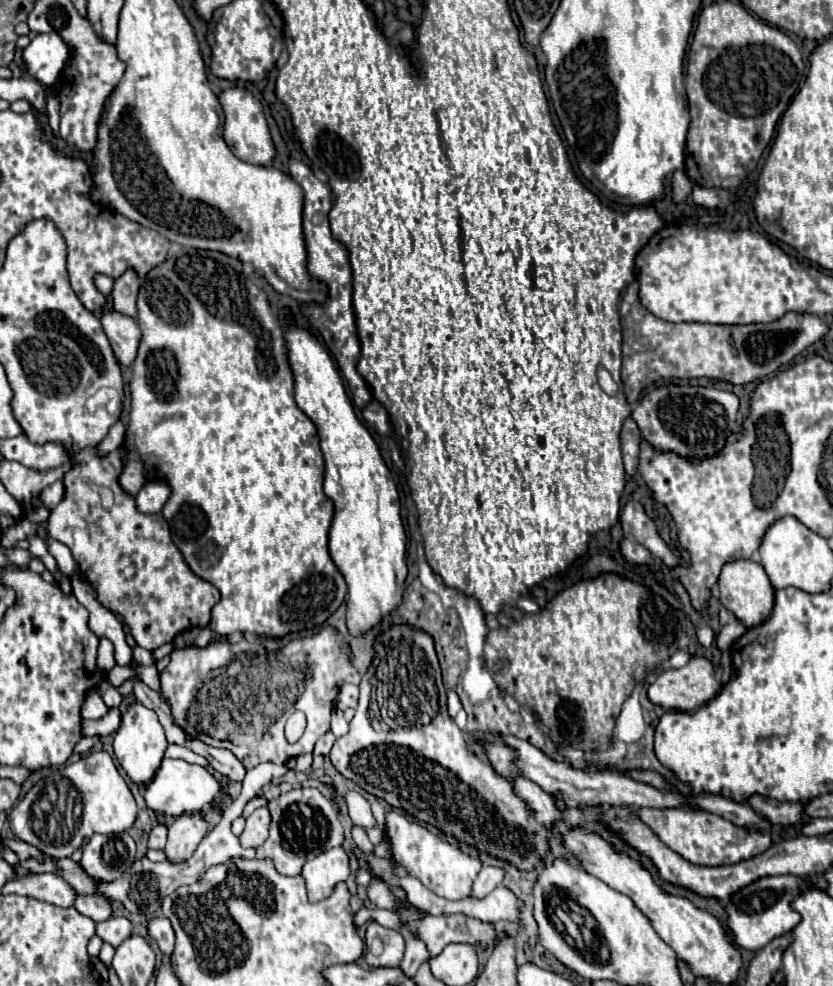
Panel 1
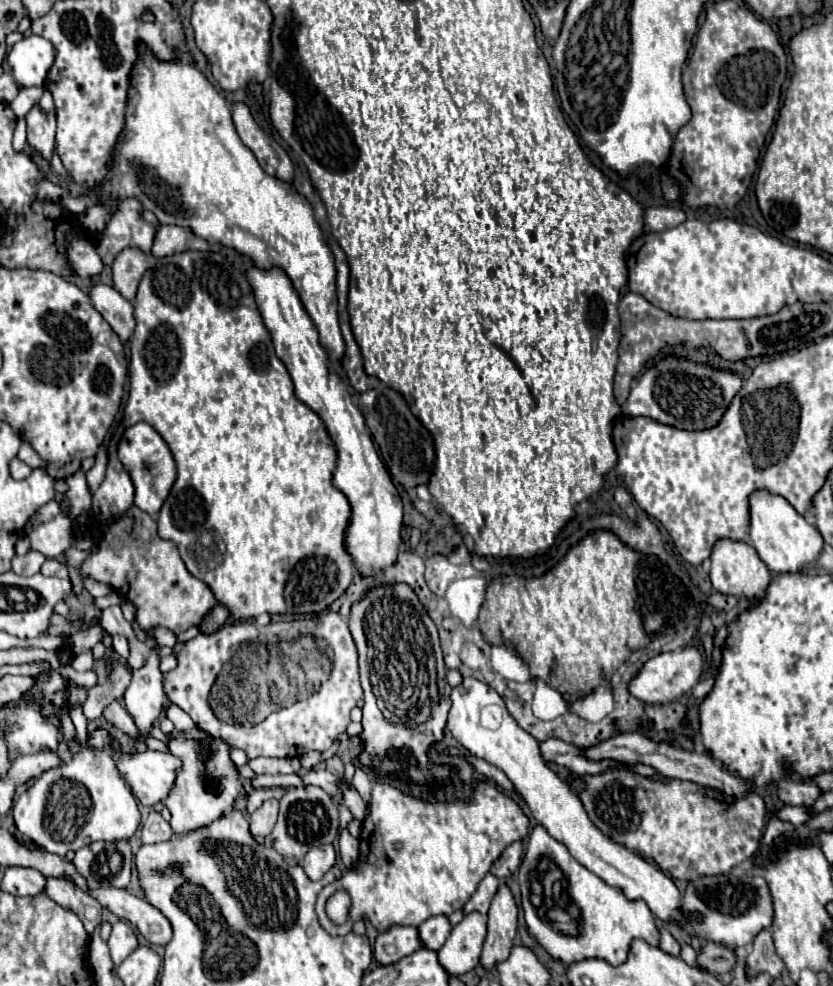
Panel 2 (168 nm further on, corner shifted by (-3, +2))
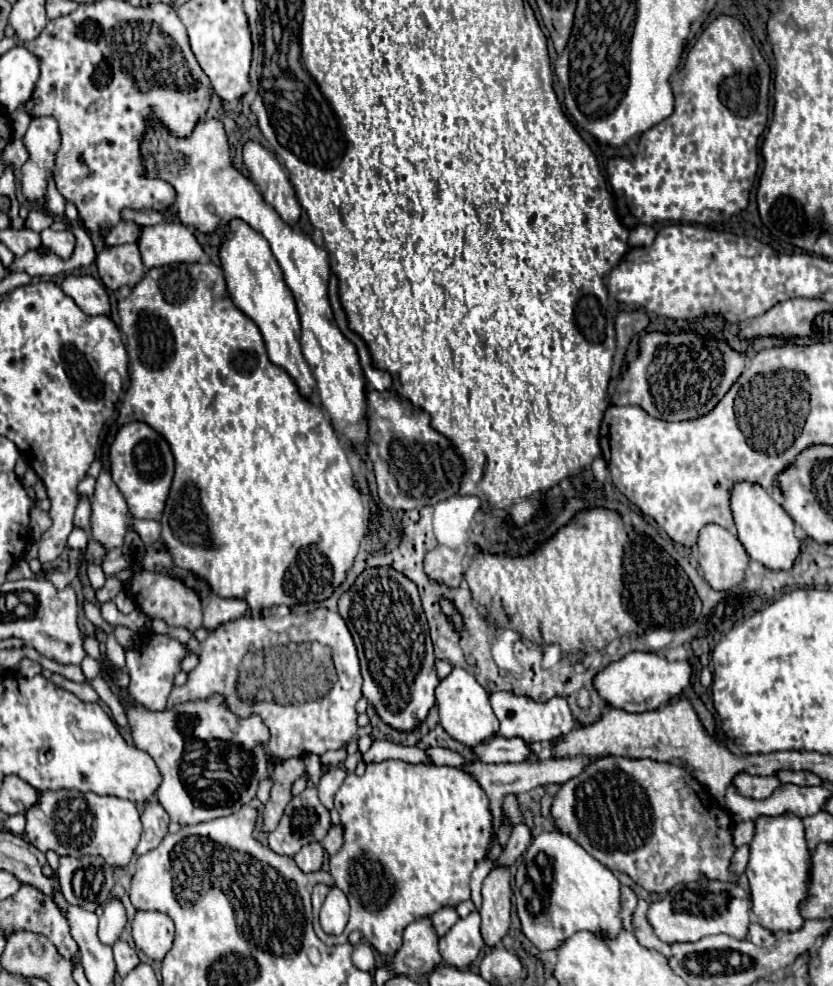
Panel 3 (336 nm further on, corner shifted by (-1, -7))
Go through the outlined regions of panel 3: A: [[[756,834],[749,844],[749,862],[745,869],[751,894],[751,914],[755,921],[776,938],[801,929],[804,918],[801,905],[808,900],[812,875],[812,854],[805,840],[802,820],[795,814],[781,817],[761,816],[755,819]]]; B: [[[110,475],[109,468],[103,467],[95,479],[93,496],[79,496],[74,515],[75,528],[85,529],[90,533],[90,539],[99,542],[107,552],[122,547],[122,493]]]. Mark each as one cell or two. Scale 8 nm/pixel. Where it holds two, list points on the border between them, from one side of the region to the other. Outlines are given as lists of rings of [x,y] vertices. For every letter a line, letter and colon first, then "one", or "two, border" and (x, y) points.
A: one
B: two, border (91, 497), (90, 515), (90, 532)

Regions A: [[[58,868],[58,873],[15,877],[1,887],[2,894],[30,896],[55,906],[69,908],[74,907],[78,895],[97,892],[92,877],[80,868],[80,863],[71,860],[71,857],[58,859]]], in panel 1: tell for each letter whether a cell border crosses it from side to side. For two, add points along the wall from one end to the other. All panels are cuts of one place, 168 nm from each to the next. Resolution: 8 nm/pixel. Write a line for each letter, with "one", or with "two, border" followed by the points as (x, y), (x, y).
A: two, border (57, 874), (68, 883), (78, 894)

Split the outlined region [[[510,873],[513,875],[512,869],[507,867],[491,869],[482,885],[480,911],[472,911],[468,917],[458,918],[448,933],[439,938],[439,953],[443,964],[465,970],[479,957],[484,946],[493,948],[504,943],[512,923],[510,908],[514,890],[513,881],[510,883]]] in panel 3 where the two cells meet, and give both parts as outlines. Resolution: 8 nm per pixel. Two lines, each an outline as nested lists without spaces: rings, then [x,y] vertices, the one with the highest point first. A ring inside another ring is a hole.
[[[497,867],[491,869],[481,890],[481,936],[486,947],[502,945],[512,923],[511,897],[514,894],[510,883],[512,869]]]
[[[480,912],[458,918],[444,937],[439,938],[439,953],[443,964],[465,970],[477,959],[485,943],[481,936]]]

